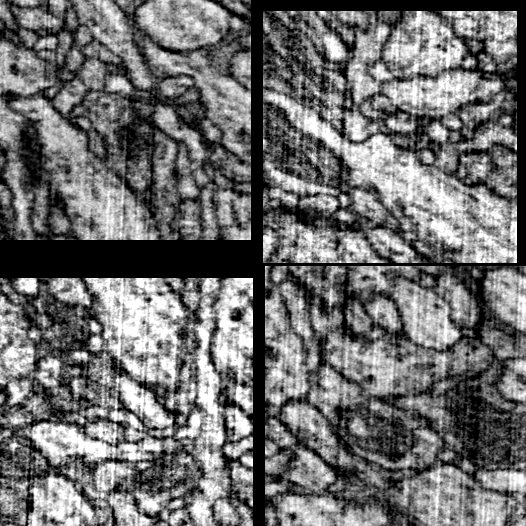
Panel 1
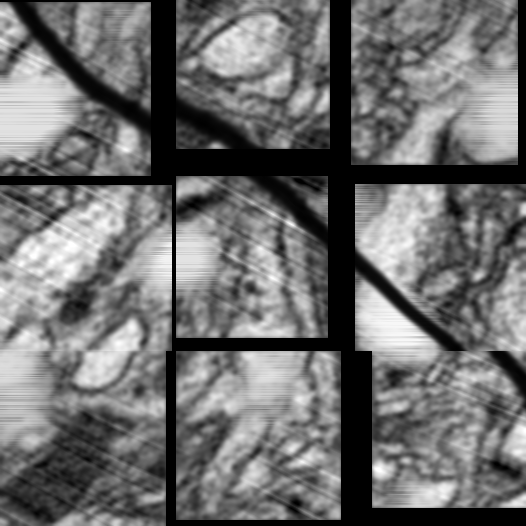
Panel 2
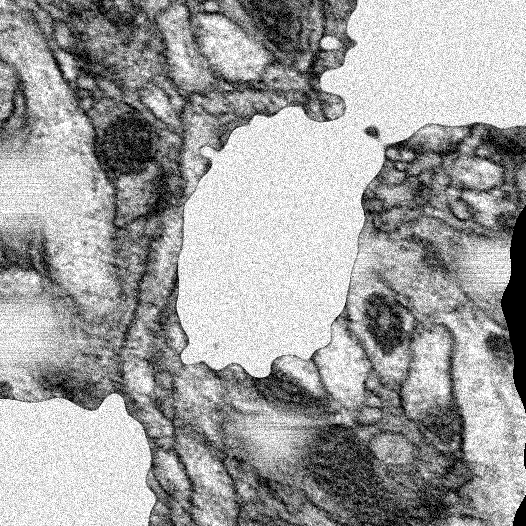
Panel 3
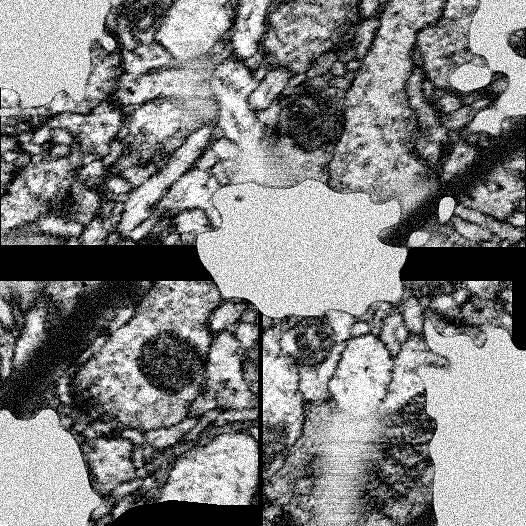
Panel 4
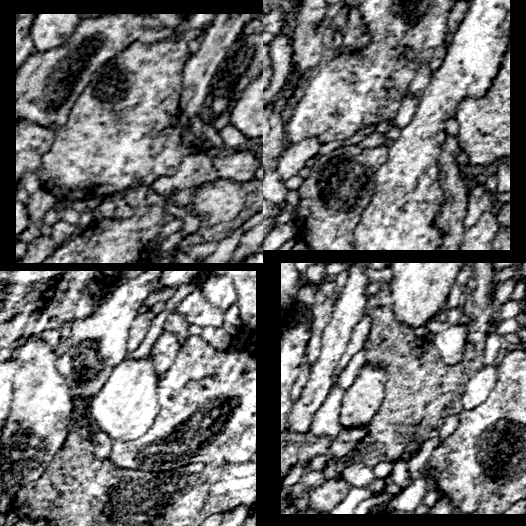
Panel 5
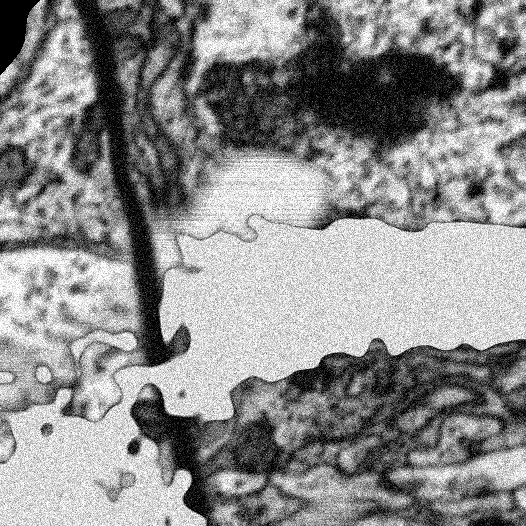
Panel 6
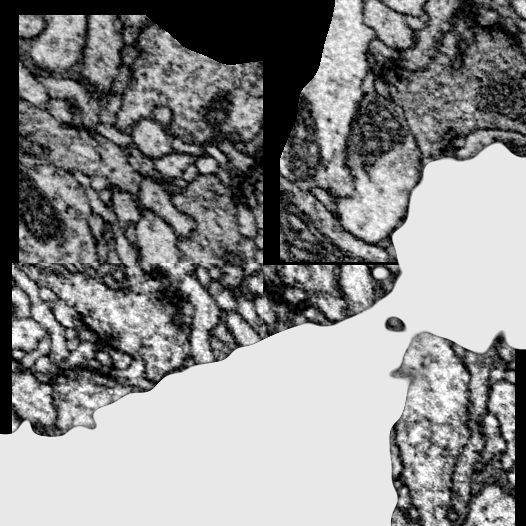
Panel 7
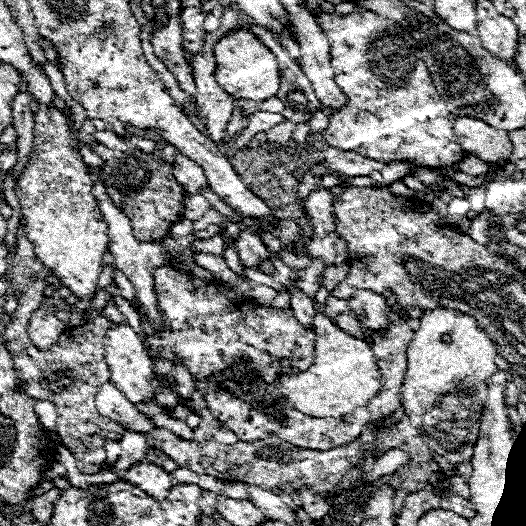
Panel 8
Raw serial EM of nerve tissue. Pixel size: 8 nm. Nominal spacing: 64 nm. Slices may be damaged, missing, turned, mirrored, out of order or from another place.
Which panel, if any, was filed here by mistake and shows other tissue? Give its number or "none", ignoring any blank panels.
6

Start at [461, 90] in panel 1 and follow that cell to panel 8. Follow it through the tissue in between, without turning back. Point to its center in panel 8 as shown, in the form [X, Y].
[504, 197]

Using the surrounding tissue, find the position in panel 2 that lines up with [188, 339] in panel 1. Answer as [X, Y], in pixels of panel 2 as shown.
[323, 308]

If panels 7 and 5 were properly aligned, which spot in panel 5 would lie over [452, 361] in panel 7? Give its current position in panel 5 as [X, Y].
[451, 274]

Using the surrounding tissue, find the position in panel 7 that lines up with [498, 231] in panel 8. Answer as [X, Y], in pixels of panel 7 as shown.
[30, 302]

